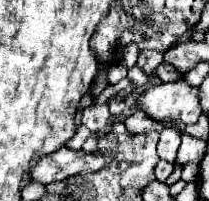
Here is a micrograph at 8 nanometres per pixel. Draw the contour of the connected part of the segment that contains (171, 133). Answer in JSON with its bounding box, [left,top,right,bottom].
[158,129,180,163]

